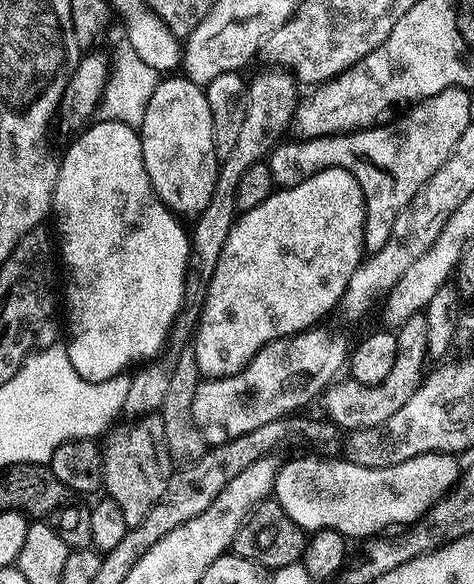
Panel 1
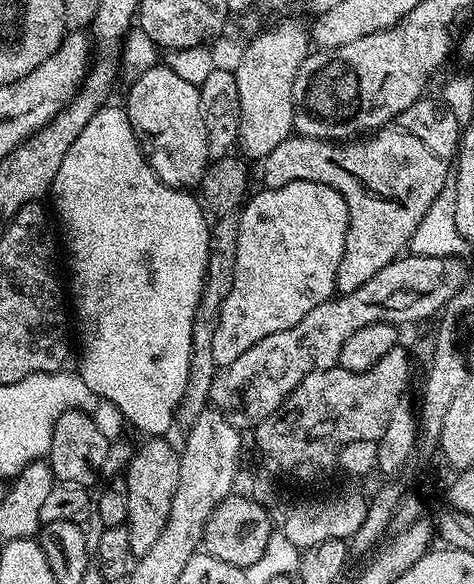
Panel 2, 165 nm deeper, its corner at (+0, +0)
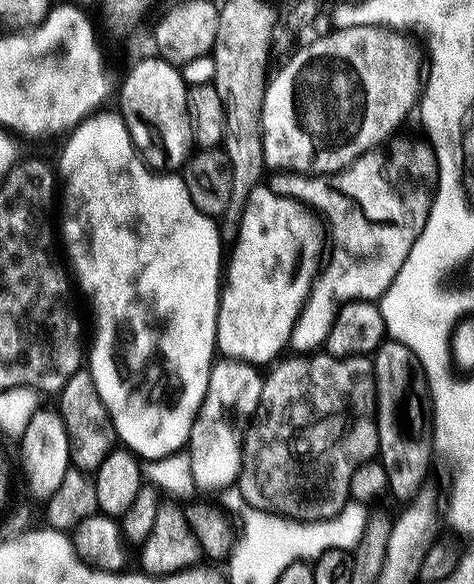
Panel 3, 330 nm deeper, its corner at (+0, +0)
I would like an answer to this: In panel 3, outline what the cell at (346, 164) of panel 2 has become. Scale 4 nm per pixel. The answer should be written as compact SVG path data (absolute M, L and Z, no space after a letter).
M399 136L389 139L383 150L362 154L341 172L326 176L305 176L299 172L280 170L267 177L267 187L276 195L293 197L301 204L316 209L322 216L324 212L323 219L326 224L328 219L331 243L332 240L336 243L332 248L332 261L323 265L322 271L312 283L308 301L296 319L290 341L293 353L312 354L327 345L330 326L341 304L349 304L351 300L379 301L390 282L394 282L398 270L402 270L402 262L406 262L406 254L410 254L414 238L418 238L418 234L422 234L422 226L426 226L428 211L434 199L432 191L438 188L436 152L427 139L415 140L412 136Z

